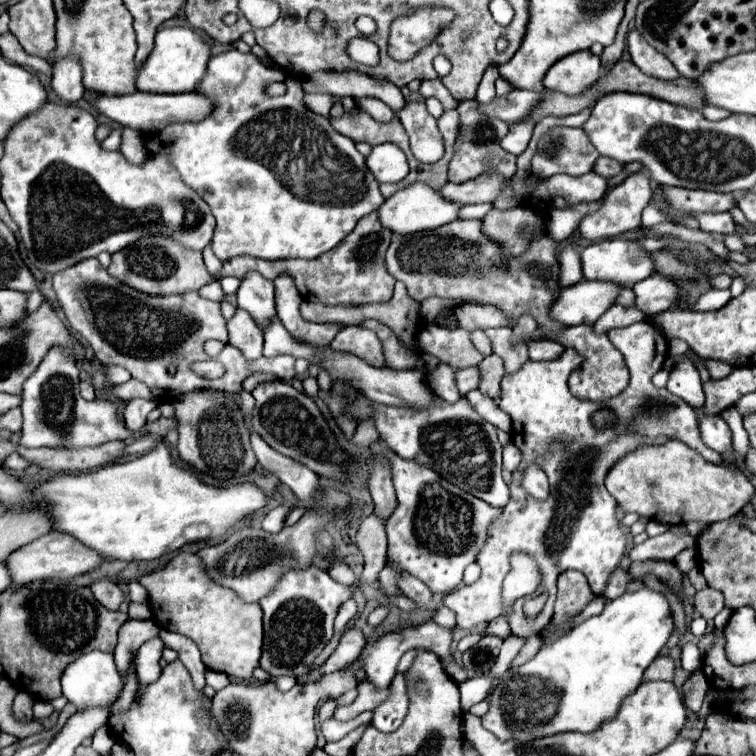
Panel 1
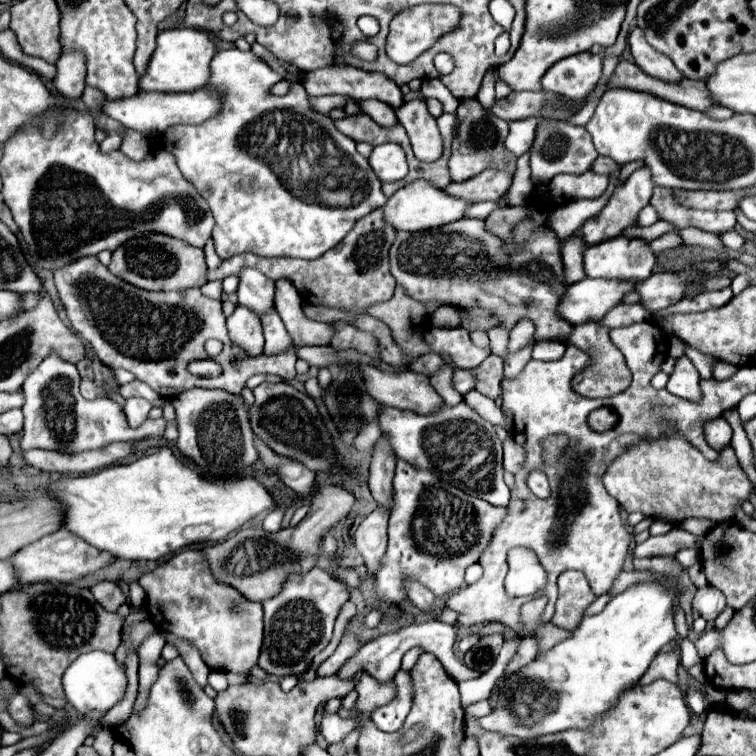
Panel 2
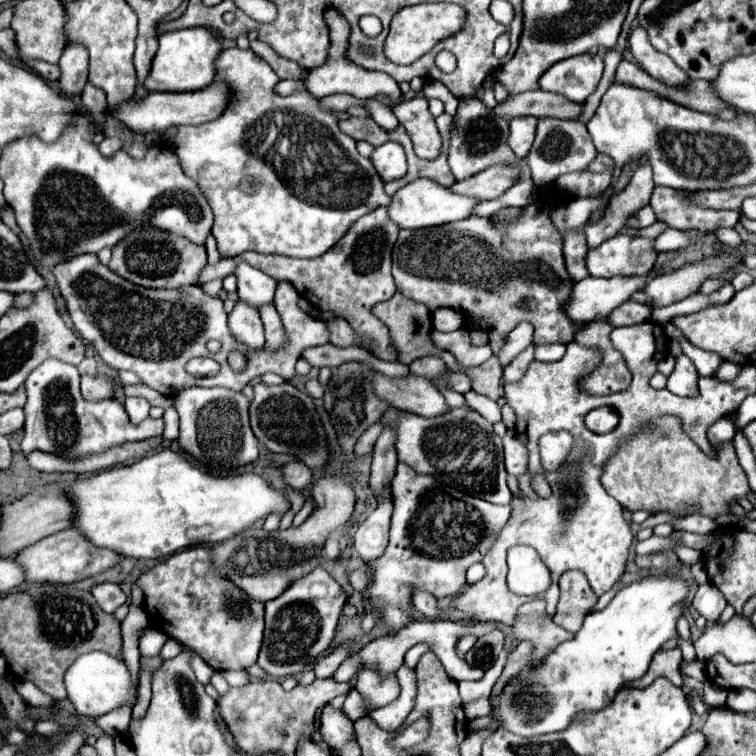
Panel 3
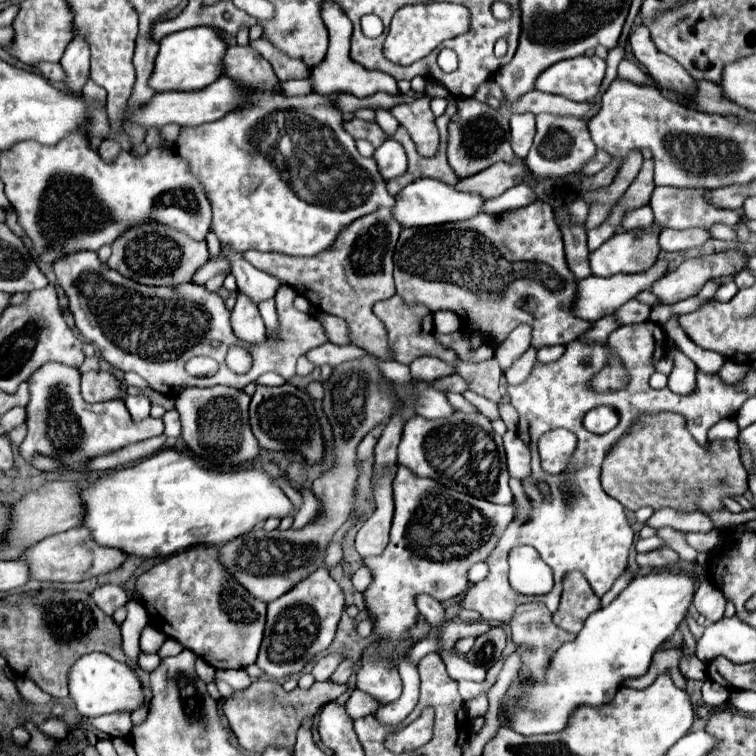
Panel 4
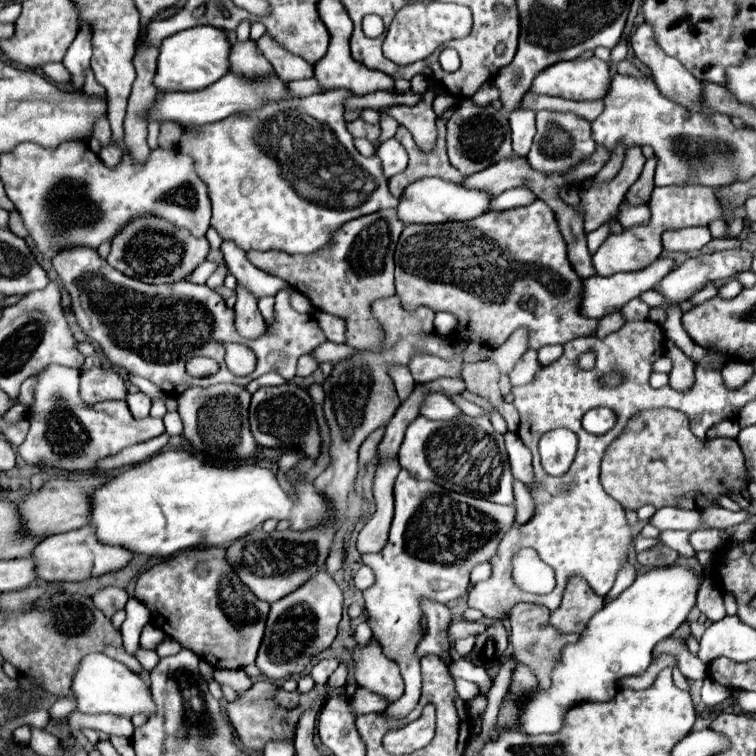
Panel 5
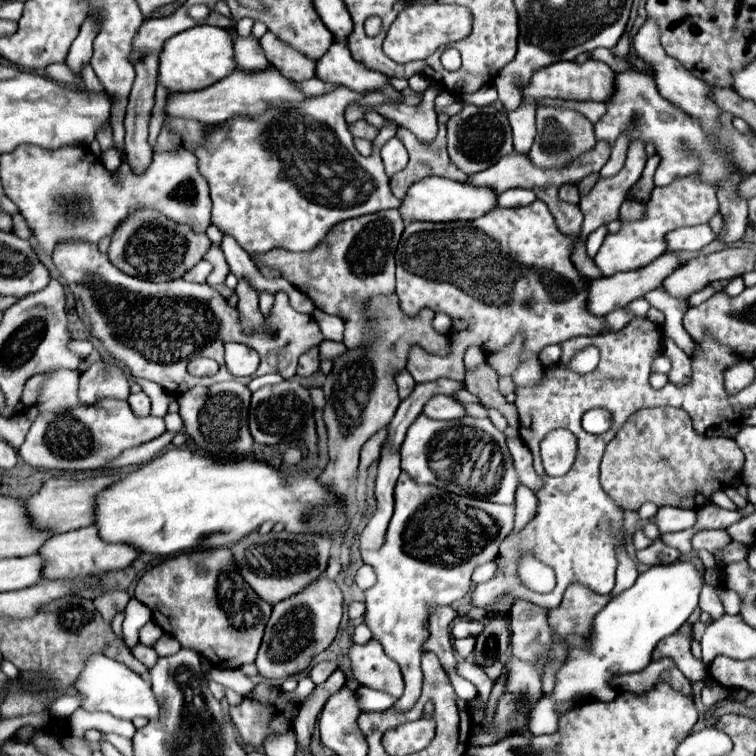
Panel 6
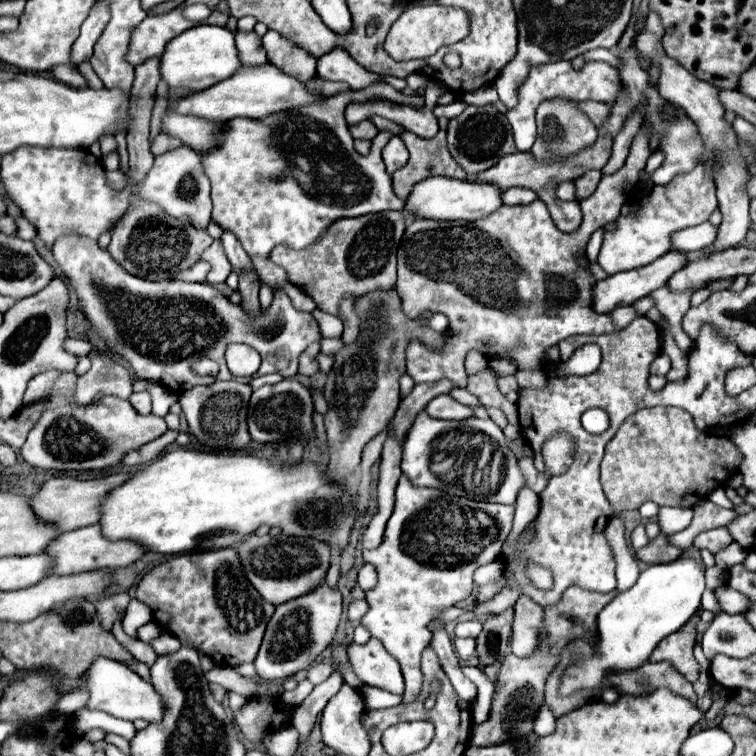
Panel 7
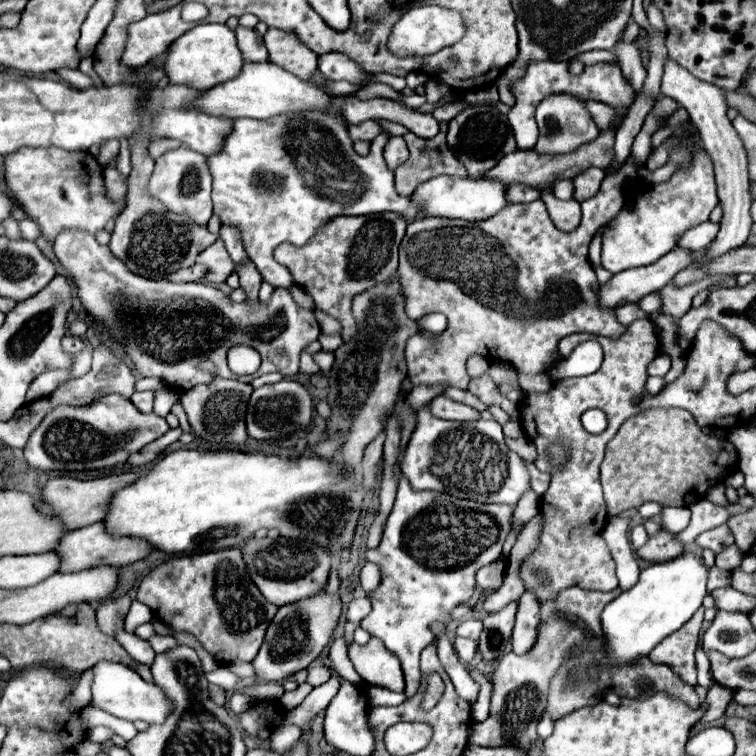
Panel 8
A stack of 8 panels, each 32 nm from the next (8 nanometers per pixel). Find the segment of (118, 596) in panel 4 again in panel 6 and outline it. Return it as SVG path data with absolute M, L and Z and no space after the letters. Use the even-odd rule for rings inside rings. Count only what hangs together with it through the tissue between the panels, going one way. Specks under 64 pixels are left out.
M106 590L94 598L94 604L96 604L96 610L104 616L104 620L110 622L116 612L126 608L128 600L130 600L130 596L124 590Z

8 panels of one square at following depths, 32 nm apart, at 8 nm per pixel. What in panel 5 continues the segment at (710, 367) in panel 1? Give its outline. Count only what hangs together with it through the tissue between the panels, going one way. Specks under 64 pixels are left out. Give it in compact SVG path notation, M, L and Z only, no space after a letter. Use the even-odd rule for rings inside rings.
M730 360L730 362L726 362L724 368L722 368L722 378L724 378L724 384L726 384L728 388L740 388L740 386L744 386L744 382L752 376L752 372L754 372L752 364Z

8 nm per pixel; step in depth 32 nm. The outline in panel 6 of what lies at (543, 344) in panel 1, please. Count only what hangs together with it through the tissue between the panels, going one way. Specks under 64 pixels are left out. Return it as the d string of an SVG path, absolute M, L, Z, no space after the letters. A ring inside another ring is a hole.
M546 346L542 352L540 352L540 364L542 366L552 366L552 364L556 364L558 360L560 360L560 352L562 352L562 348L560 346Z

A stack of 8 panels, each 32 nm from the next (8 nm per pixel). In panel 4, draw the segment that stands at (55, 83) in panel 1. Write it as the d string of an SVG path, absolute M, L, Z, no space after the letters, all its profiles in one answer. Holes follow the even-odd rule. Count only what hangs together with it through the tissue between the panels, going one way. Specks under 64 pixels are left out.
M76 38L68 44L60 66L64 68L64 86L70 92L82 92L86 80L88 80L88 70L90 70L90 50L88 44L82 38Z

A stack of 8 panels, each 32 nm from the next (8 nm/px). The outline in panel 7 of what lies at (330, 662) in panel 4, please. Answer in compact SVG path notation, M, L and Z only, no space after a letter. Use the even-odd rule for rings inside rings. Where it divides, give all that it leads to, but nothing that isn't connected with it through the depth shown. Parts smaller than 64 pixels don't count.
M320 662L320 664L316 664L316 666L312 666L312 668L308 670L308 680L310 680L312 684L320 684L320 682L324 682L332 672L334 672L334 664L330 664L330 662Z

